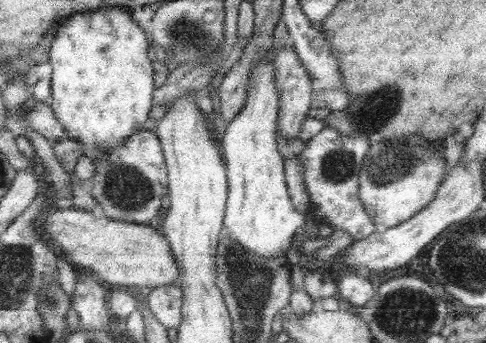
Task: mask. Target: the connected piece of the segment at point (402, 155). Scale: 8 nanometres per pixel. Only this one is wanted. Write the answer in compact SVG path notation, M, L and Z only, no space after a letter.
M372 134L372 146L363 161L359 174L358 197L369 214L376 232L408 222L434 199L446 177L445 147L440 143L428 143L420 135L406 139L380 139Z

